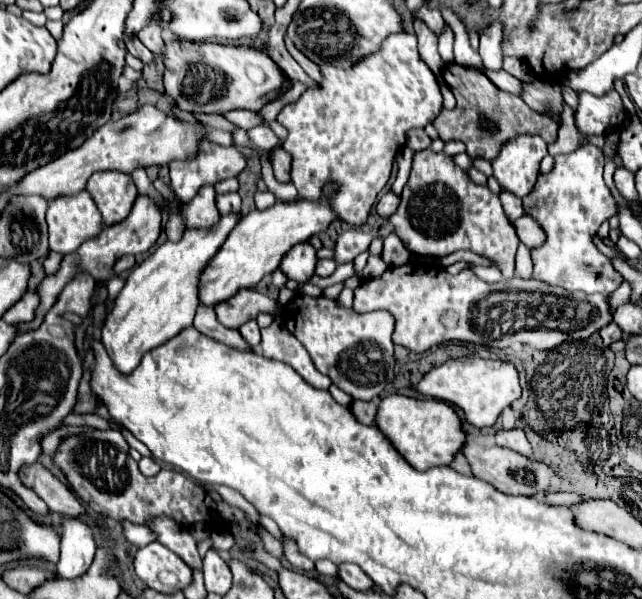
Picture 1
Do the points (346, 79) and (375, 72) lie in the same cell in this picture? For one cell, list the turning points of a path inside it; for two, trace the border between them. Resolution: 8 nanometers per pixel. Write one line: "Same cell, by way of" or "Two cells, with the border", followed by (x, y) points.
Same cell, by way of (360, 82)

